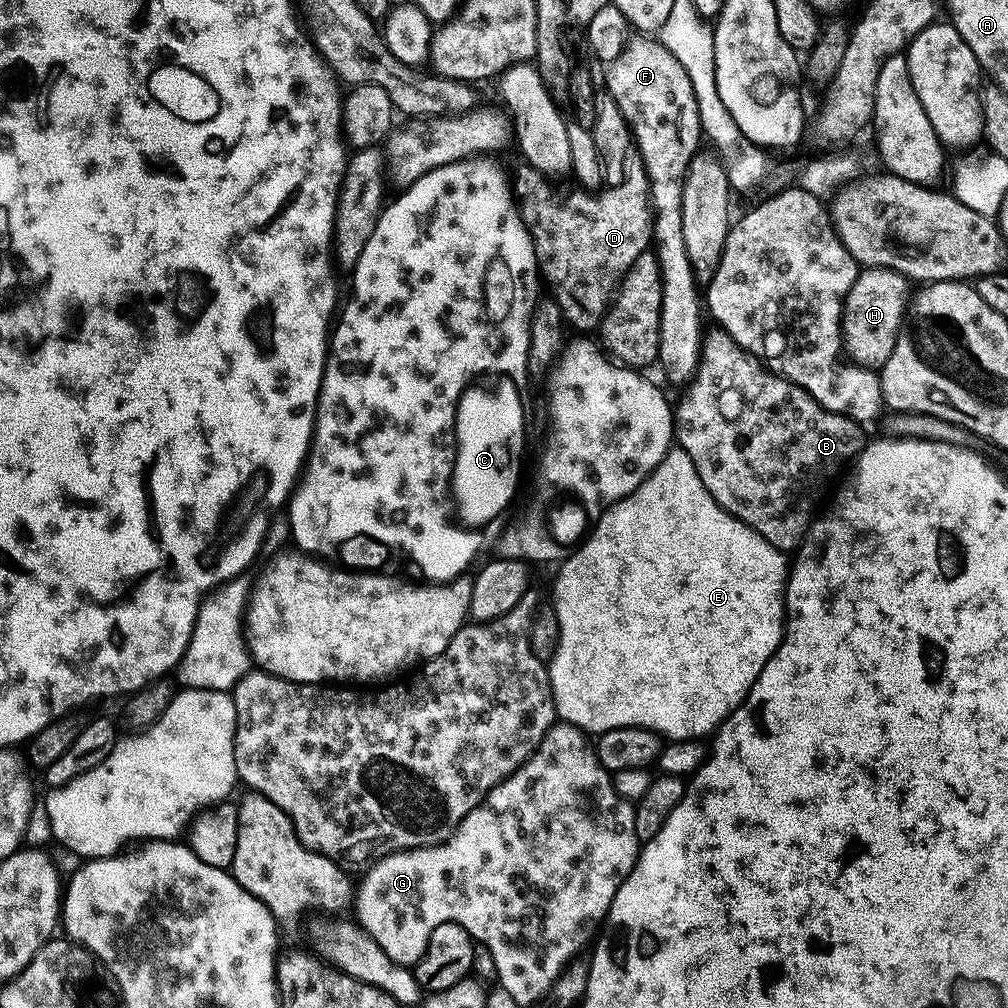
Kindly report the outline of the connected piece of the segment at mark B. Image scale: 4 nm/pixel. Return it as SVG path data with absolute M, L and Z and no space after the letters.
M712 326L713 328L703 333L700 345L700 363L696 365L696 375L692 377L690 383L683 389L684 397L680 400L680 405L674 408L674 440L679 447L690 454L690 462L694 462L694 470L698 470L698 478L702 478L702 486L710 490L710 494L732 516L737 516L743 524L749 524L755 532L762 534L766 542L770 542L781 552L788 554L799 549L804 543L809 528L817 519L818 511L816 507L824 500L824 495L828 492L828 487L840 476L840 471L851 465L864 450L866 437L863 436L861 425L849 416L844 416L841 412L831 412L826 410L809 394L805 388L800 388L778 372L773 372L759 356L754 356L743 348L730 336L725 328Z

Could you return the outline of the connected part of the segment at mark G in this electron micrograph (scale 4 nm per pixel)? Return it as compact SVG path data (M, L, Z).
M567 722L553 723L535 752L528 757L527 762L517 772L512 772L498 786L488 791L488 796L452 832L449 840L435 844L429 848L409 848L396 850L393 856L384 856L364 876L364 881L358 884L354 892L354 908L356 904L355 923L363 928L388 957L403 966L415 966L424 957L430 934L434 934L434 926L442 926L442 922L454 922L462 926L477 945L490 950L496 967L495 979L500 980L502 987L508 991L508 996L516 1004L532 1004L543 1001L548 995L558 974L581 951L580 948L596 932L596 927L607 917L608 908L612 904L614 894L624 883L642 851L642 841L638 835L638 812L635 812L633 801L621 796L616 788L613 773L605 768L600 761L597 745L590 741L589 733L578 725Z

